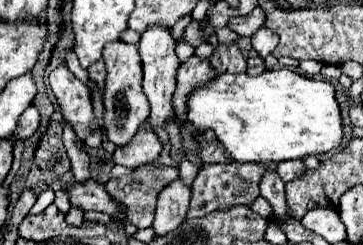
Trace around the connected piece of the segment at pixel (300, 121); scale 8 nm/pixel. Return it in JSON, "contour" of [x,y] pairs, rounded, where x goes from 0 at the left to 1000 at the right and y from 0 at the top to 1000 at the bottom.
{"contour":[[[796,278],[730,286],[713,310],[686,302],[609,302],[576,343],[537,367],[521,400],[521,498],[543,531],[592,531],[592,555],[620,596],[620,620],[653,661],[769,669],[835,637],[895,637],[934,612],[945,571],[939,441],[928,424],[923,359],[906,327],[846,318]]]}

